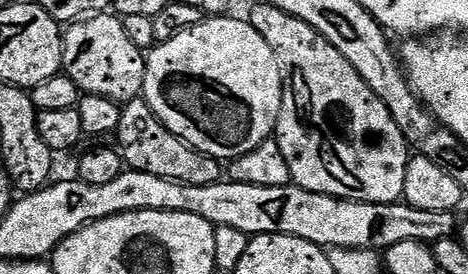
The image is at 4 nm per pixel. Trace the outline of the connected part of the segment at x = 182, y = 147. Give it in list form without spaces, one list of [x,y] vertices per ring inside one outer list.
[[[142,98],[130,100],[128,104],[122,105],[122,110],[117,148],[123,153],[123,162],[128,169],[145,174],[157,174],[157,178],[169,178],[189,186],[209,186],[224,179],[224,165],[209,154],[198,152],[190,144],[174,136],[155,117],[146,100]]]

